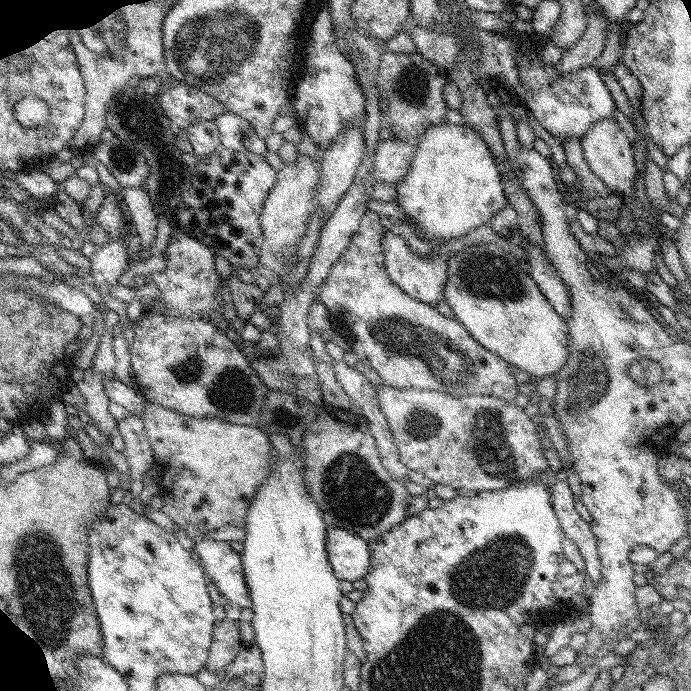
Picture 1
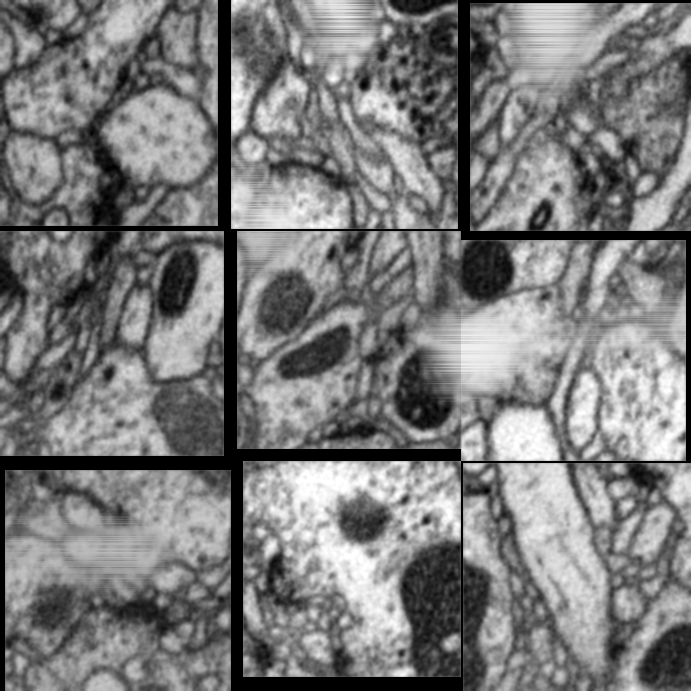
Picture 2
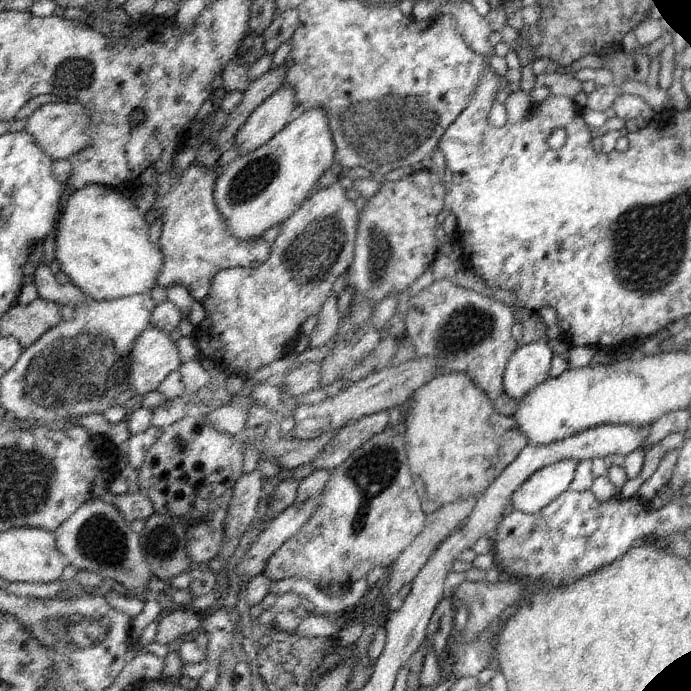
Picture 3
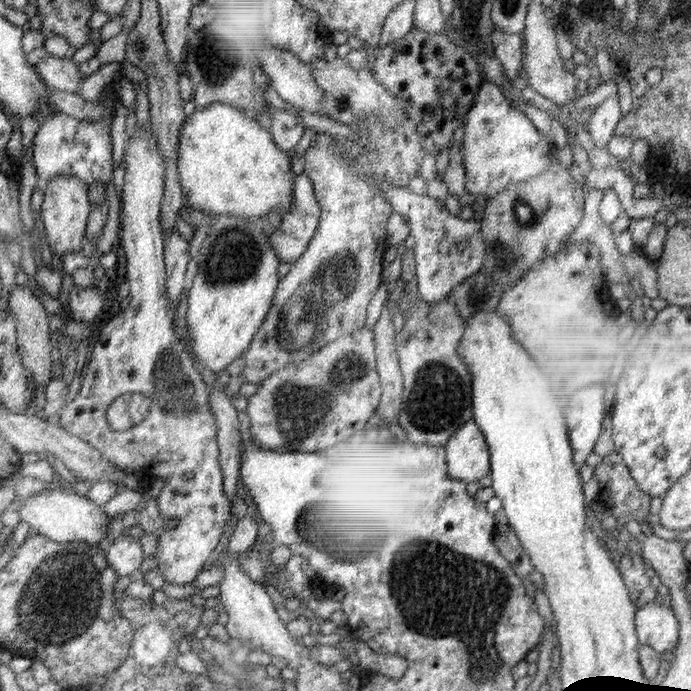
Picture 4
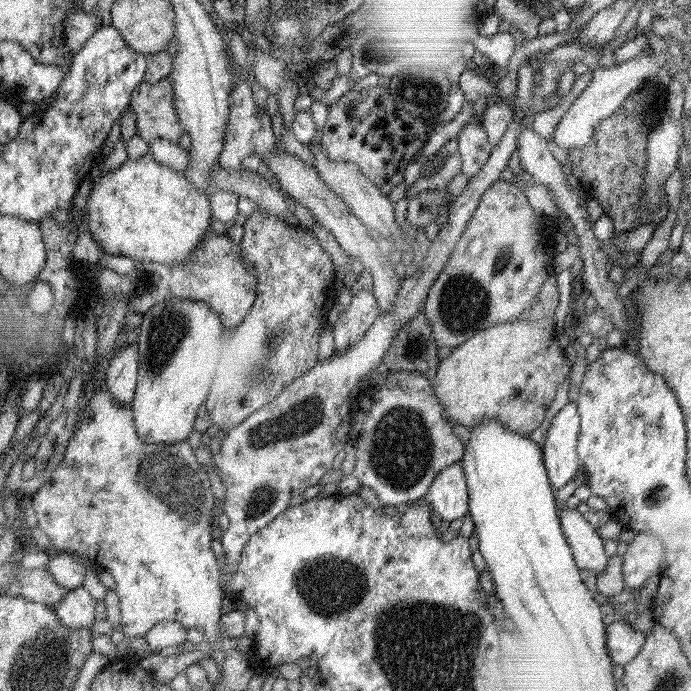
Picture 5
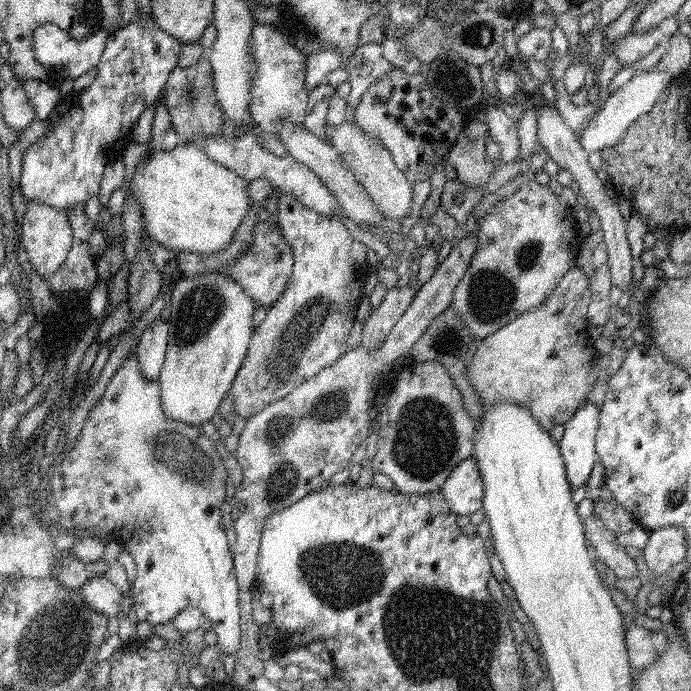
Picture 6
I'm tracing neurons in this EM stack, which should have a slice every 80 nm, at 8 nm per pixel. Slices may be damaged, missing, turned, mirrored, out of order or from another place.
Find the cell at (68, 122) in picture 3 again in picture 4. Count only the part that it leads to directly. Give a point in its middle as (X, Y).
(65, 210)

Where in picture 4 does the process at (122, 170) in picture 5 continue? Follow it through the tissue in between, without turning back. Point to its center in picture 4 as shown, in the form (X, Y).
(228, 165)

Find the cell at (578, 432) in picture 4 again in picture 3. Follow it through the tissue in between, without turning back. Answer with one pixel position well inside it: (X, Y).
(541, 489)

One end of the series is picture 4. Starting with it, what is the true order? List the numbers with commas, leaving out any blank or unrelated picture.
4, 1, 6, 5, 2, 3

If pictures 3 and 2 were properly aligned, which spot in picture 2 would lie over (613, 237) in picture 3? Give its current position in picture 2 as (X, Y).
(423, 566)

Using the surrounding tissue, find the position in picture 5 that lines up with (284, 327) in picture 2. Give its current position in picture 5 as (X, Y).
(255, 396)

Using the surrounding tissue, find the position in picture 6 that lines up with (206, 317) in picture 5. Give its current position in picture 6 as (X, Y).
(233, 301)

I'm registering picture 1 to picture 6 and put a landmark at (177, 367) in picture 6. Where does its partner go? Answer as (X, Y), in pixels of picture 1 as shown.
(545, 318)

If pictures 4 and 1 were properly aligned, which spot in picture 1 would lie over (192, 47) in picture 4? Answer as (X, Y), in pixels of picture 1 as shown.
(429, 69)

